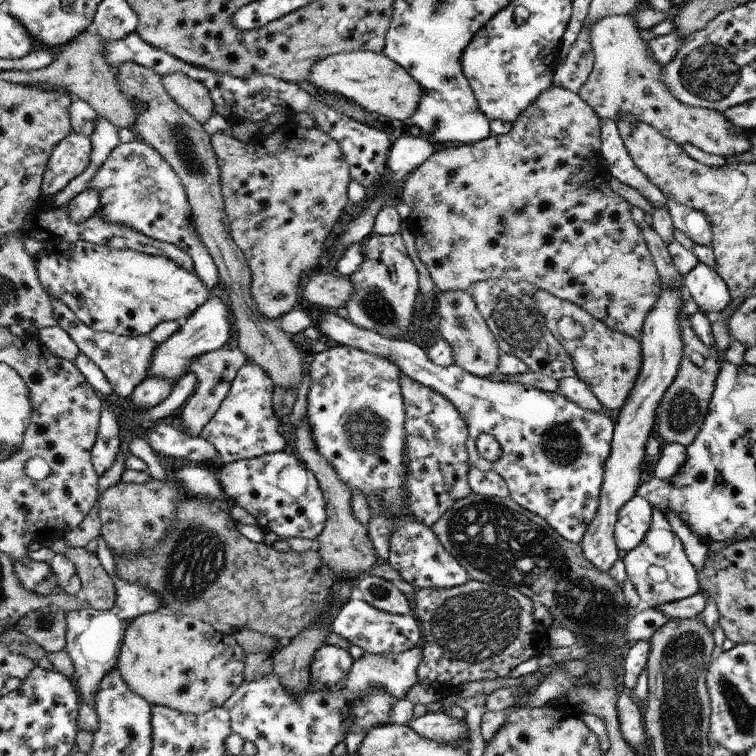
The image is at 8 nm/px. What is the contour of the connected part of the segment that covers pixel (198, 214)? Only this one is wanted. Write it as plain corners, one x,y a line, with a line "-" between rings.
127,62
122,64
116,73
116,82
122,94
137,104
135,133
138,133
144,142
162,155
162,158
174,169
186,190
194,228
198,231
217,269
220,270
220,278
222,278
220,290
227,295
227,302
235,318
238,347
246,354
249,363
258,364
272,378
275,386
298,388
305,375
301,351
292,341
292,337
290,338
290,335
278,326
278,319
266,318
258,310
252,298
251,270
245,254
230,236
229,220
224,210
220,168
216,162
216,152
212,148
210,135
202,127
203,124
194,120
193,116
172,100
162,84
162,76
157,75
150,68

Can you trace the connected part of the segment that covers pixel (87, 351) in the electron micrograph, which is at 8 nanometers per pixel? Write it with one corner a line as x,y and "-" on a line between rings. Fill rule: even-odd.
53,298
53,308
57,314
58,326
65,329
73,337
73,340
80,346
81,354
93,360
94,364
102,370
102,374
106,376
114,394
126,396
126,398
131,396
134,388
148,376
148,370
150,370
157,346
154,340
148,335
123,336
90,328
89,325
78,320
73,309
63,300

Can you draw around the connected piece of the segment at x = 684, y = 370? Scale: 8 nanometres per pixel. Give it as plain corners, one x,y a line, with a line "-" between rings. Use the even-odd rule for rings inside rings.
740,296
740,298
734,298
730,304
718,314
718,319
714,325
715,342
714,346
706,346
702,344
688,318
692,314
698,312
696,304
691,298
688,298
680,310
680,338
682,338
682,360
680,360
680,368
678,368
678,374
674,378
674,382
668,386
668,390
665,392
665,396
662,396
662,400
656,409
656,429
655,433
659,436
664,443
676,442
682,444
682,446
688,448
694,438
696,438
700,428
702,428
703,420
706,418
706,412
708,412
708,406
714,394
714,388
716,386
716,380
718,374
720,374
720,366
722,366
722,356
728,350
732,342
730,336
730,330
728,328
728,318
732,312
736,312
736,308
746,300
746,296
-
698,352
704,357
704,365
696,366
690,360
690,356

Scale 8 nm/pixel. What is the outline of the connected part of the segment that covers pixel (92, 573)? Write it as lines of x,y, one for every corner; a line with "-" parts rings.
58,539
49,545
55,554
64,554
77,568
81,580
80,598
88,606
98,611
110,610
117,599
117,588
106,573
96,553
88,552
84,547
72,548
68,542

